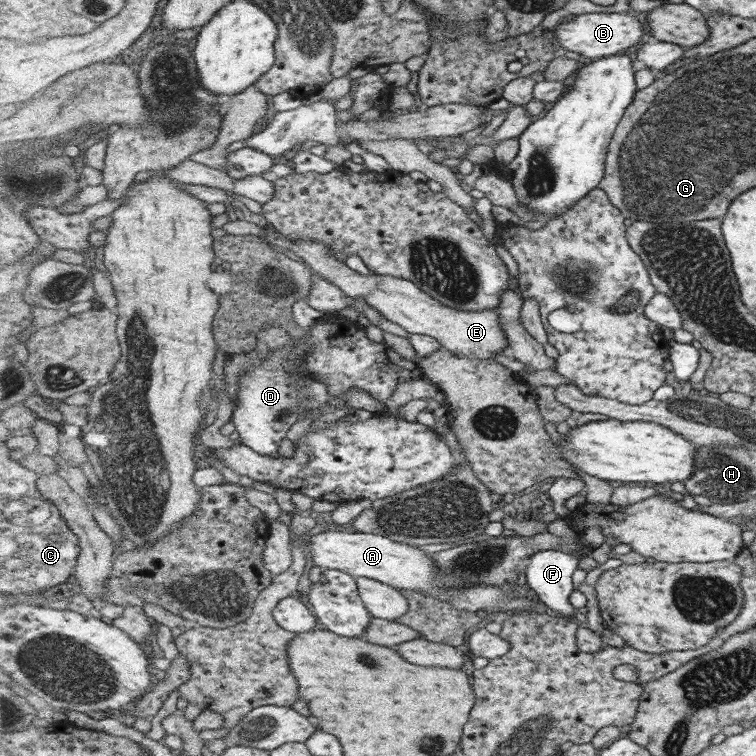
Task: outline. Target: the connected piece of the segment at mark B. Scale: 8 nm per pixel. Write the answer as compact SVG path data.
M634 12L622 13L584 13L575 16L570 22L563 22L555 27L556 41L559 47L578 53L587 58L604 59L605 57L619 55L645 38L650 32L647 22L635 18Z

